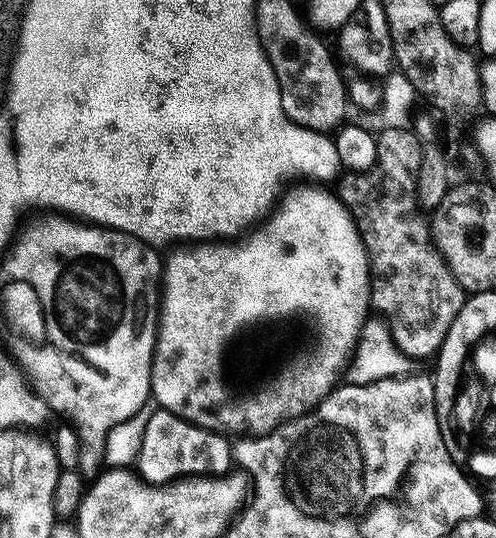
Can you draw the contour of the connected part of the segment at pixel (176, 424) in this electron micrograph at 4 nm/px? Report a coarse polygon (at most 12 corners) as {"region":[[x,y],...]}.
{"region":[[159,408],[136,461],[147,484],[225,476],[232,444]]}

